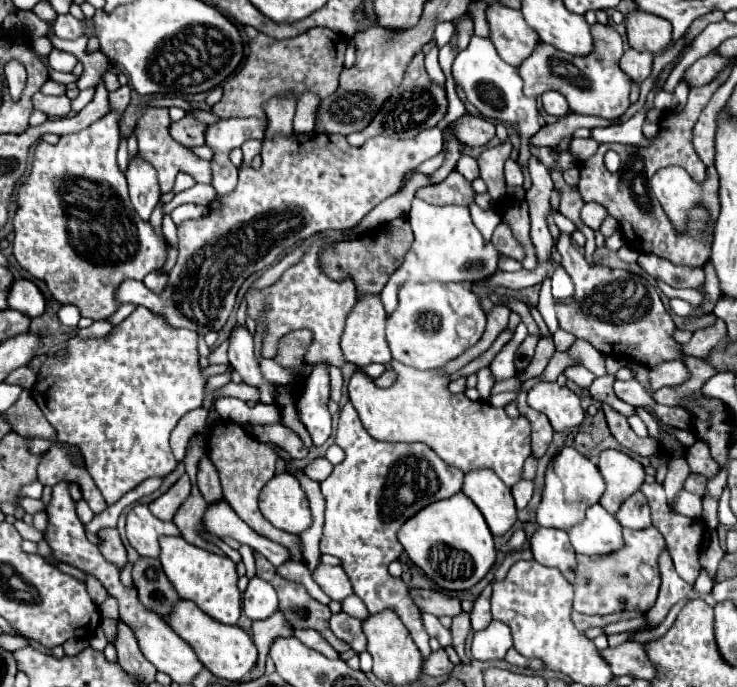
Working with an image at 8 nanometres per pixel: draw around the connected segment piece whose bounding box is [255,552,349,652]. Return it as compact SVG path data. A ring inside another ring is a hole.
M255 552L255 564L257 564L257 576L263 578L263 580L267 580L269 584L273 584L273 588L275 588L279 600L279 612L285 614L287 622L289 622L293 628L313 628L313 630L317 630L317 632L333 646L333 650L337 650L337 652L347 652L347 650L349 650L349 644L341 642L341 640L331 632L331 628L329 628L329 618L331 618L329 606L325 606L325 604L313 600L313 598L305 592L303 584L289 582L287 578L281 578L281 576L275 572L275 566L269 564L267 558L263 558L263 554L257 554L257 552Z

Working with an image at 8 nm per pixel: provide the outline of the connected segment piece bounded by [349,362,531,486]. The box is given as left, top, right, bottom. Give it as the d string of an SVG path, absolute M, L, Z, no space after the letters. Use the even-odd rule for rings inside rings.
M395 362L393 368L397 370L397 382L389 388L377 388L373 384L373 378L361 372L355 372L349 380L351 404L357 410L365 430L373 438L385 442L423 442L433 452L437 452L437 456L441 456L447 464L463 472L471 472L477 468L491 468L507 486L513 486L521 480L523 462L531 456L531 424L527 422L525 416L511 420L503 408L493 408L487 402L471 402L465 394L451 394L447 390L449 378L441 376L435 370L421 372L403 366L399 362Z

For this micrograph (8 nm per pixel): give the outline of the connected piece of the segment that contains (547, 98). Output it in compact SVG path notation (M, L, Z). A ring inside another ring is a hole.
M545 92L541 96L541 102L543 102L543 110L551 116L557 116L557 118L563 118L567 116L569 112L569 106L567 106L567 100L559 94L559 92Z

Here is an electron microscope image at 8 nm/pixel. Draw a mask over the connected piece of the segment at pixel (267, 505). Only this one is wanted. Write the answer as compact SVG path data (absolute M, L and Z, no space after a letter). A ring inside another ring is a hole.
M285 472L273 476L259 494L261 514L289 534L301 534L311 526L311 510L299 480Z

